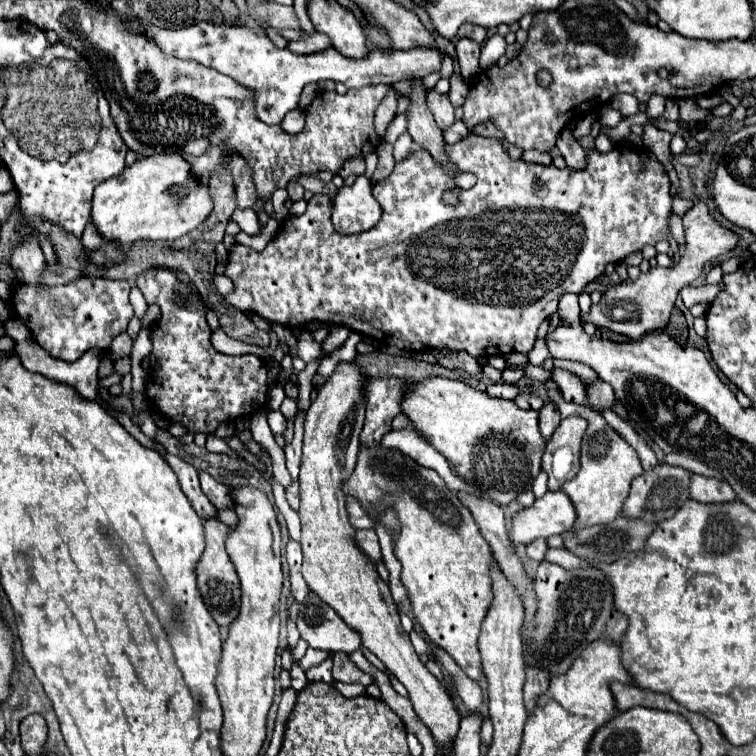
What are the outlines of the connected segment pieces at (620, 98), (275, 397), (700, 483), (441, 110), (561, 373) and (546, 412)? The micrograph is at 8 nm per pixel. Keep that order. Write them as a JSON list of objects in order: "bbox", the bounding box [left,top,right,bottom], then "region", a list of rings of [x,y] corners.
[{"bbox":[609,94,639,117],"region":[[[619,94],[615,96],[609,106],[619,110],[625,117],[636,114],[639,111],[639,102],[636,97],[632,94]]]},{"bbox":[269,384,285,410],"region":[[[280,384],[273,387],[269,392],[269,406],[272,410],[278,410],[285,397],[285,392]]]},{"bbox":[690,472,736,504],"region":[[[690,472],[690,496],[698,502],[704,504],[712,504],[712,502],[728,502],[734,500],[736,494],[732,492],[732,488],[716,478],[706,478],[700,474]]]},{"bbox":[426,90,454,130],"region":[[[430,90],[426,96],[426,106],[442,130],[446,130],[454,124],[454,106],[450,104],[448,96],[438,94],[436,90]]]},{"bbox":[552,370,586,404],"region":[[[552,370],[552,380],[560,386],[562,394],[566,396],[568,402],[576,402],[576,404],[586,404],[586,392],[584,392],[584,382],[568,372],[568,370]]]},{"bbox":[538,402,562,440],"region":[[[546,402],[538,414],[540,414],[540,432],[542,432],[542,436],[546,440],[550,440],[552,434],[554,434],[554,430],[560,426],[560,420],[562,420],[560,412],[558,412],[556,404]]]}]

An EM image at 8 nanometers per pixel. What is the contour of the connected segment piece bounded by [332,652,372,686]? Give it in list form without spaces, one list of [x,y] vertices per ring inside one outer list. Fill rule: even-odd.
[[[334,654],[334,668],[332,668],[332,676],[334,680],[340,680],[340,682],[358,682],[358,684],[364,684],[368,686],[372,682],[372,676],[362,672],[352,660],[348,654]]]

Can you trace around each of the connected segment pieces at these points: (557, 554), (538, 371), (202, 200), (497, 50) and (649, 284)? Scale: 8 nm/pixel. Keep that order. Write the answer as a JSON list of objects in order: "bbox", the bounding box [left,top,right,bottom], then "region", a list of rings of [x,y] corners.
[{"bbox":[544,548,590,568],"region":[[[550,548],[544,556],[546,562],[552,562],[552,564],[558,564],[562,568],[580,568],[580,566],[590,566],[590,564],[584,564],[584,560],[580,560],[578,556],[572,556],[572,552],[568,552],[566,548]]]},{"bbox":[520,362,550,384],"region":[[[526,362],[526,364],[522,364],[520,368],[522,368],[524,376],[530,378],[530,380],[536,380],[536,382],[542,382],[542,384],[544,384],[546,380],[550,380],[550,372],[544,370],[544,368],[540,368],[540,366],[534,366],[534,364]]]},{"bbox":[92,156,212,248],"region":[[[148,156],[124,168],[120,176],[106,180],[94,192],[92,224],[102,238],[130,248],[140,240],[164,242],[196,230],[212,210],[208,184],[196,180],[182,156]]]},{"bbox":[480,34,506,70],"region":[[[500,34],[492,36],[492,38],[486,40],[486,44],[482,46],[480,66],[482,66],[484,70],[486,70],[486,68],[492,68],[504,52],[506,52],[506,40],[504,40]]]},{"bbox":[588,200,740,340],"region":[[[698,200],[686,214],[684,214],[684,230],[686,230],[686,248],[674,268],[650,268],[648,274],[640,274],[636,280],[626,280],[610,288],[606,294],[602,294],[602,300],[598,306],[592,306],[588,318],[610,318],[610,330],[624,334],[632,340],[640,340],[642,336],[666,328],[670,320],[670,312],[674,308],[674,302],[680,294],[680,290],[686,284],[692,284],[700,278],[704,268],[714,262],[718,256],[728,254],[734,250],[740,242],[740,236],[732,230],[718,224],[708,210],[706,200]]]}]

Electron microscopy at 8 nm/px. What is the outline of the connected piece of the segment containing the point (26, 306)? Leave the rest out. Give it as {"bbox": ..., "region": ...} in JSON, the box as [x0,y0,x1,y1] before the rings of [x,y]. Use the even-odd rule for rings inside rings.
{"bbox":[14,278,134,362],"region":[[[80,278],[68,286],[32,288],[16,284],[14,312],[28,326],[34,340],[52,356],[66,362],[78,360],[90,348],[110,348],[112,340],[126,330],[134,310],[128,300],[130,284],[110,278]]]}

